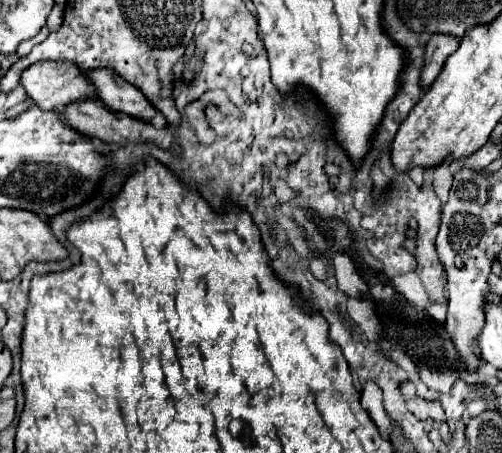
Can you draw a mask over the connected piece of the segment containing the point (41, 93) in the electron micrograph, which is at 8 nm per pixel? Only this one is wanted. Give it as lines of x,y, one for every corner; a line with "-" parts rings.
42,61
36,63
32,67
28,67
22,73
22,85
28,93
28,97
32,97
32,101
36,105
40,105
42,109
54,109
54,111
62,111
66,105
76,103
76,101
86,101
86,99
94,99
96,93
96,85
84,75
82,69
78,69
76,63
72,61

